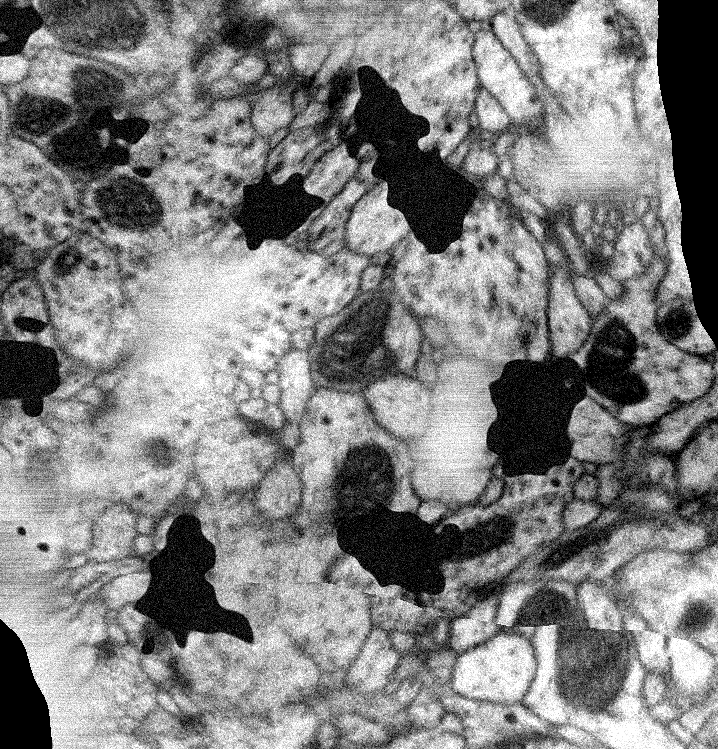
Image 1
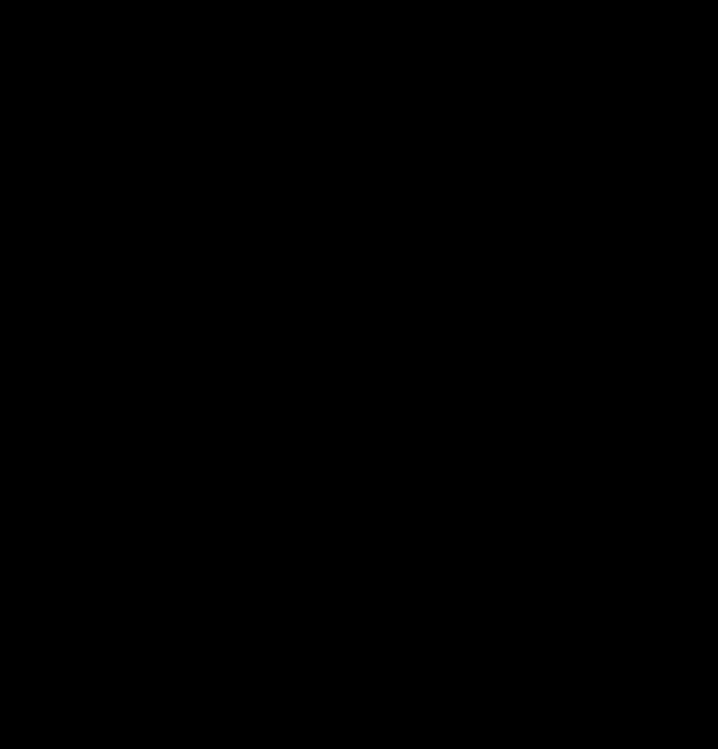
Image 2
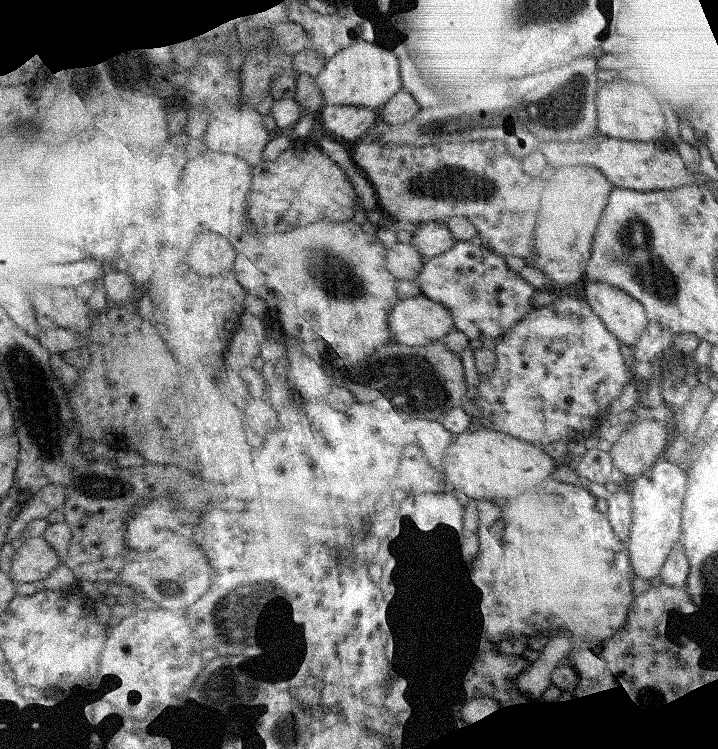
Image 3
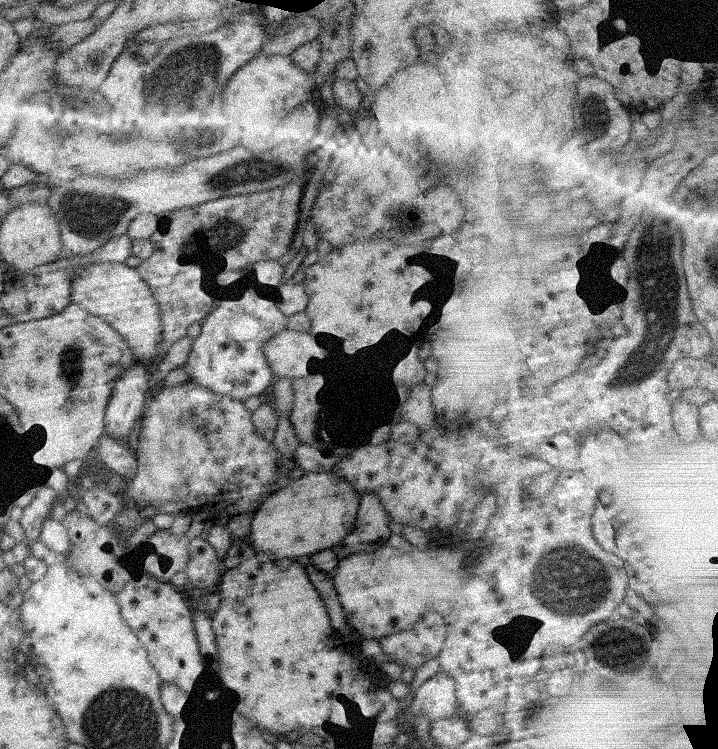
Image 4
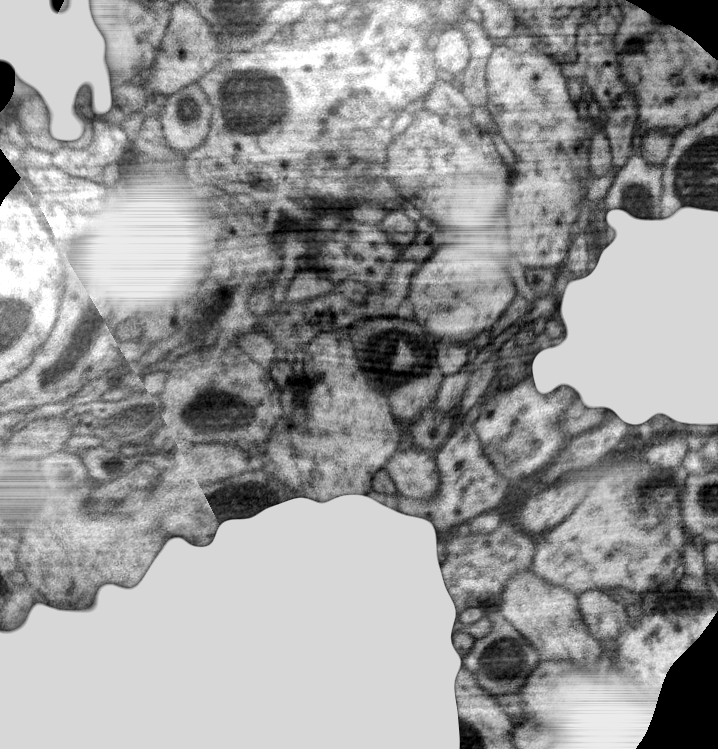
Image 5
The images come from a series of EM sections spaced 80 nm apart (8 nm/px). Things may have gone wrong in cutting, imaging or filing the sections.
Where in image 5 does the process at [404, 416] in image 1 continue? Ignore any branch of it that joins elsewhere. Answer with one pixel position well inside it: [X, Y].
[416, 475]

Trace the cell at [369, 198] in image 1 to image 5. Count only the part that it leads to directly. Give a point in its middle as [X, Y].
[456, 292]

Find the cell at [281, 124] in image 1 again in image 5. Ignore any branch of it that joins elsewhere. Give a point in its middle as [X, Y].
[452, 52]

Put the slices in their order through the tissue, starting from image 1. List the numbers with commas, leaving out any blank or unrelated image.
1, 3, 4, 5

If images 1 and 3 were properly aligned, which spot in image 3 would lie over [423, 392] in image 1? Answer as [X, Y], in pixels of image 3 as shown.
[438, 323]

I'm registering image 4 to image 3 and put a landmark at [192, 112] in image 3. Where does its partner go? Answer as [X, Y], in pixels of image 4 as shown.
[417, 18]

